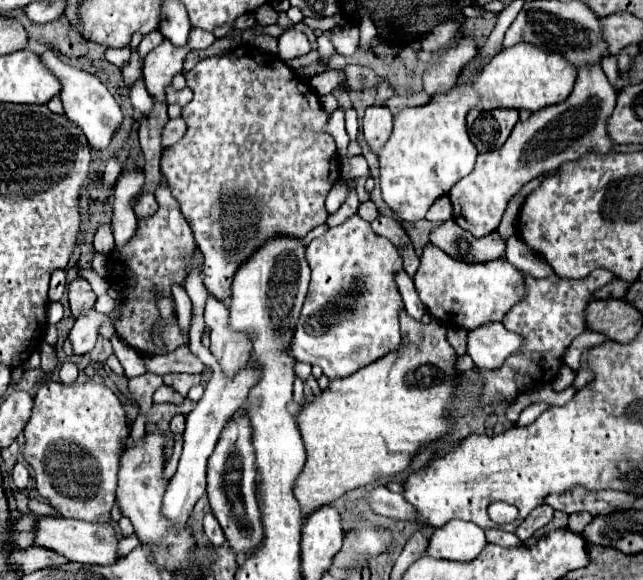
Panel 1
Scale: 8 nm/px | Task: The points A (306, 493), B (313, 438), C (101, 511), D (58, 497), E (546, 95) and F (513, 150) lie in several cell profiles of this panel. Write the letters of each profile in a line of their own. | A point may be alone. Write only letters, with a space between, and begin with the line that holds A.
A B
C D
E
F

